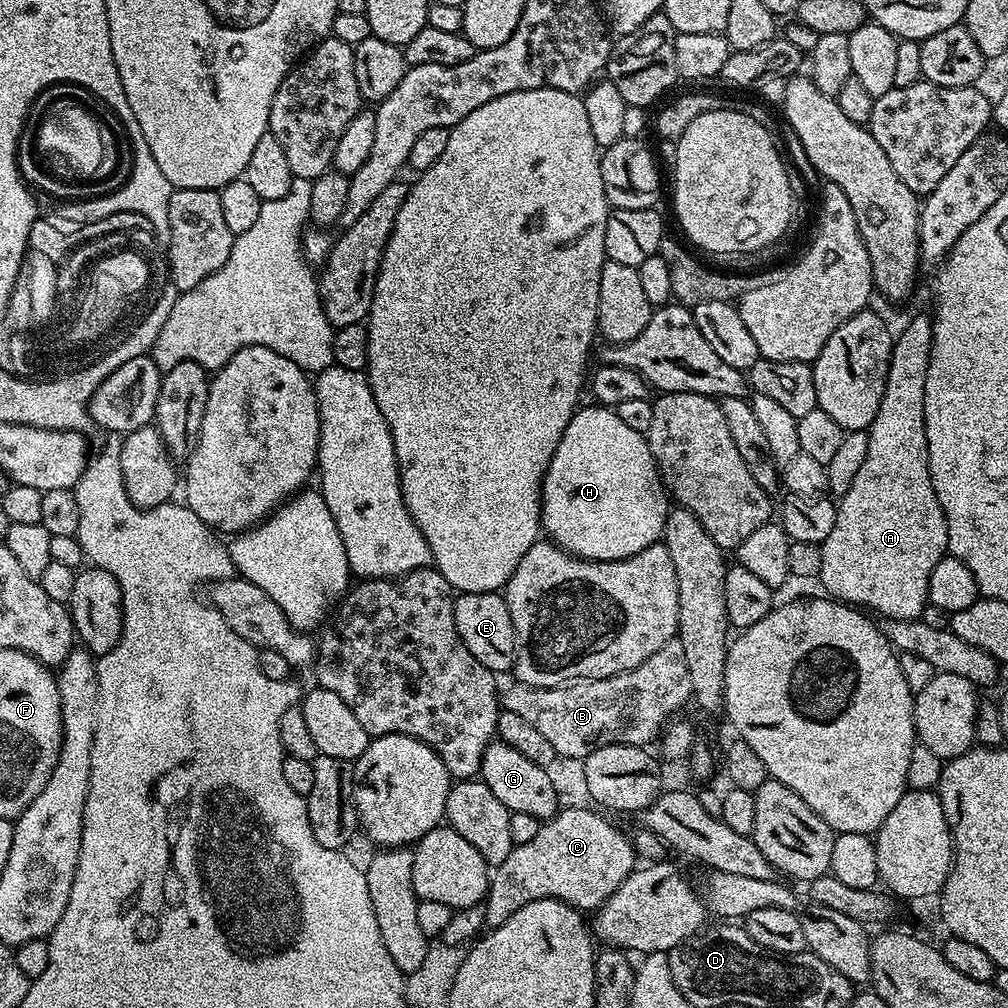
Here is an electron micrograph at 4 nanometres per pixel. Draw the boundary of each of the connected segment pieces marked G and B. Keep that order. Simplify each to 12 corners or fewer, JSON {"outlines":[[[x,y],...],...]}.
{"outlines":[[[496,738],[478,776],[509,812],[543,822],[562,804],[548,768]],[[673,638],[634,670],[531,688],[502,708],[580,762],[651,745],[692,699]]]}

